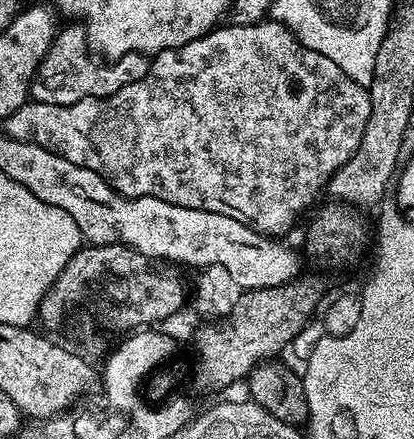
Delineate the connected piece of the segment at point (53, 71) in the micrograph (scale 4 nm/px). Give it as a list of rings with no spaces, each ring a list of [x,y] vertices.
[[[72,24],[70,28],[61,27],[57,31],[55,40],[46,58],[38,66],[36,77],[32,79],[31,99],[38,104],[73,104],[79,100],[86,100],[89,96],[113,96],[118,90],[122,90],[122,86],[130,86],[130,82],[138,82],[142,78],[146,78],[150,67],[150,60],[145,53],[131,52],[130,54],[122,54],[121,56],[112,58],[101,58],[93,53],[88,47],[88,35],[84,32],[83,27]]]

